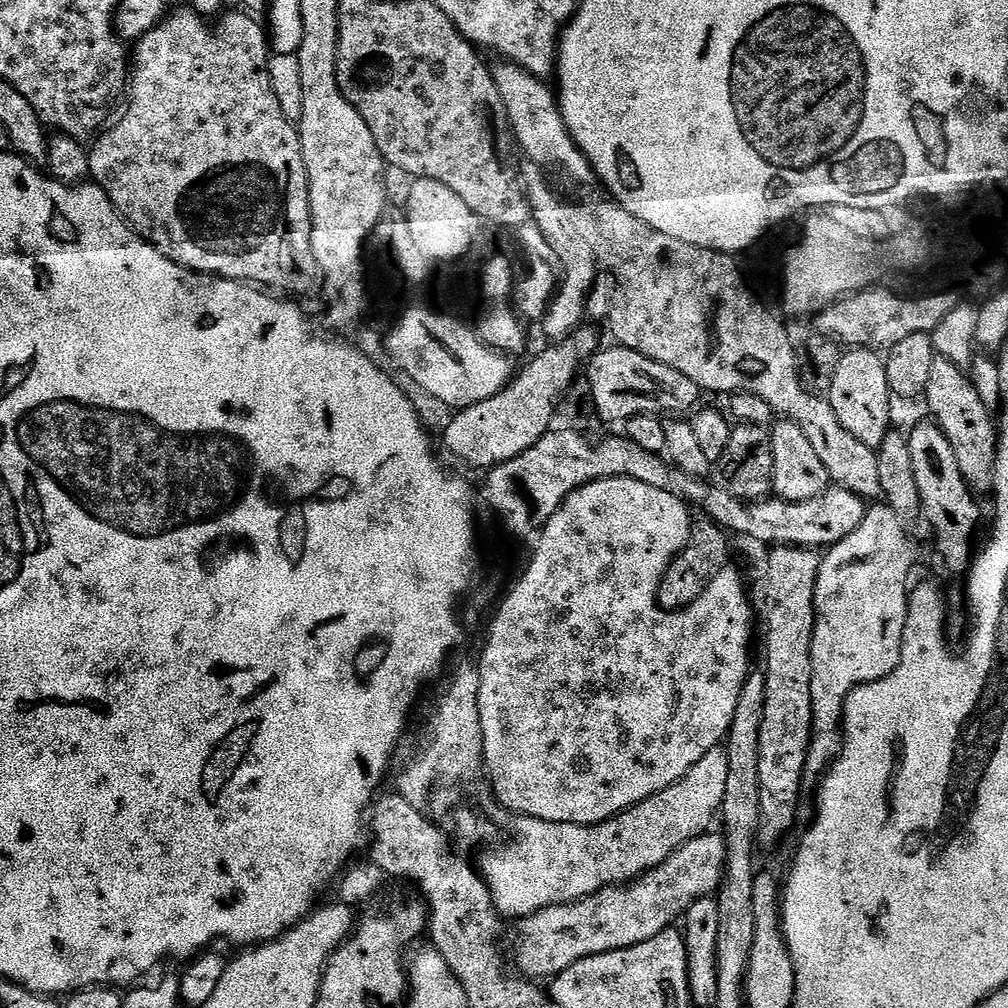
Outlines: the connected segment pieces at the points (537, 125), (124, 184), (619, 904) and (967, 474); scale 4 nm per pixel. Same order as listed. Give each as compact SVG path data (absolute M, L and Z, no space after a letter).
M500 62L497 65L497 68L491 69L494 86L498 86L498 98L502 98L504 118L510 129L510 136L516 139L517 146L528 155L525 157L545 170L553 168L572 184L593 183L592 164L568 133L568 127L560 114L557 93L553 89L551 92L544 85L547 83L539 77L531 76L525 68L519 68L517 64Z
M184 6L177 12L176 9L169 11L164 21L154 26L154 30L150 30L150 34L135 41L136 53L131 53L130 56L130 87L126 92L128 109L116 125L113 123L107 131L95 137L96 145L93 148L87 149L88 171L91 179L108 196L121 217L135 231L137 228L140 231L137 233L143 239L153 244L162 254L166 254L166 258L170 258L178 266L188 268L191 272L203 272L206 276L218 276L233 282L247 282L252 286L265 284L268 288L285 288L288 292L296 292L300 284L307 282L308 271L313 271L314 268L308 175L300 149L297 125L288 120L286 114L282 114L278 94L274 94L272 89L272 79L268 73L270 41L261 21L259 24L256 20L259 19L243 10L228 10L211 28L208 25L211 23L205 17L192 11L191 7Z
M701 834L693 840L687 840L679 850L670 854L670 858L666 858L666 862L629 883L614 888L603 888L601 892L582 900L575 900L572 904L543 908L533 916L523 917L516 928L516 964L520 967L517 968L519 975L525 978L555 978L562 970L574 966L574 962L582 958L638 946L638 942L646 942L658 934L669 931L675 925L672 923L676 919L677 923L692 904L704 897L711 897L717 891L721 877L724 876L724 838L720 834L712 835Z
M937 358L930 366L930 380L923 394L928 400L928 408L932 411L931 419L940 428L954 452L960 472L969 485L987 485L994 475L996 450L998 447L998 432L994 427L993 413L982 402L976 385L967 375L964 376L961 367L946 359Z

